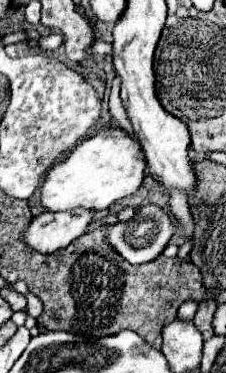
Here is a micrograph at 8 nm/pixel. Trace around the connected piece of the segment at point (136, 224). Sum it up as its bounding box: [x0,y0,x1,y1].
[107,204,177,264]

